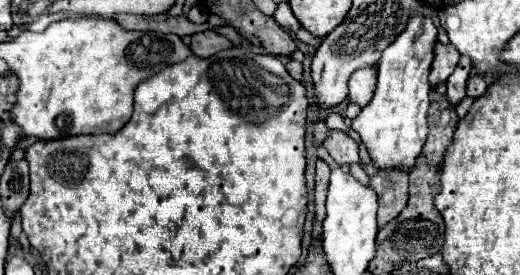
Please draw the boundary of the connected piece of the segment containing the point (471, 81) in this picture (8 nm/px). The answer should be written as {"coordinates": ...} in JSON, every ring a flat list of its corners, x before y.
{"coordinates":[[474,74,468,78,468,96,472,98,478,98,484,94,484,76,480,74]]}

